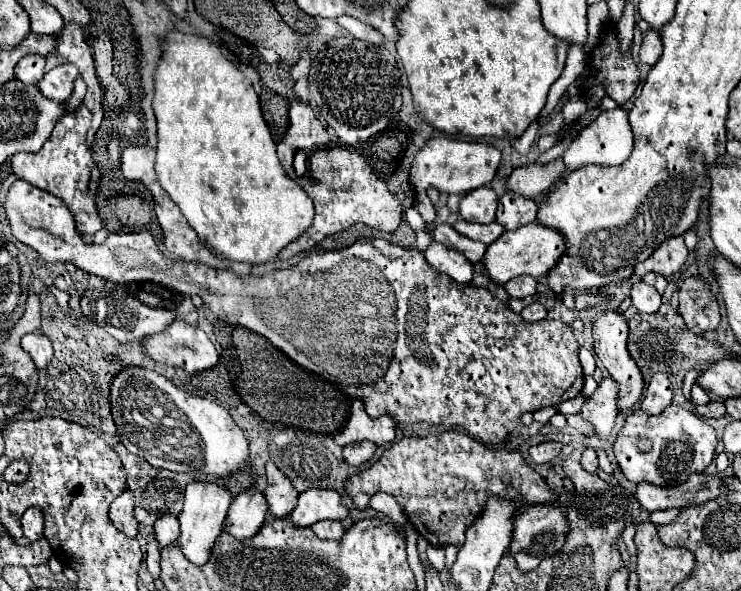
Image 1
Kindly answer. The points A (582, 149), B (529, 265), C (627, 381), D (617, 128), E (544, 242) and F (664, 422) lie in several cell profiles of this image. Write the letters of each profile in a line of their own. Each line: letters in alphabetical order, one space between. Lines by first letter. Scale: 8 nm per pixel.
A D
B E
C
F

